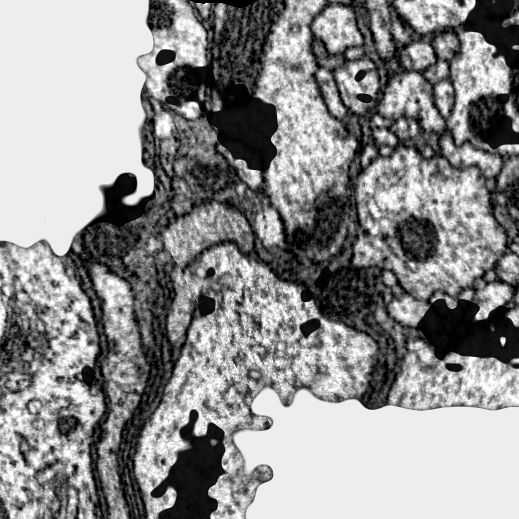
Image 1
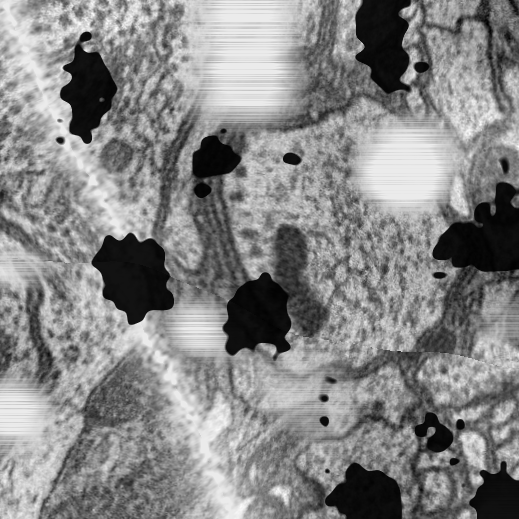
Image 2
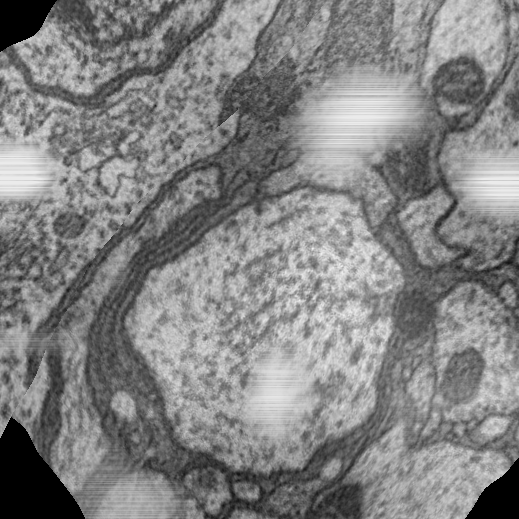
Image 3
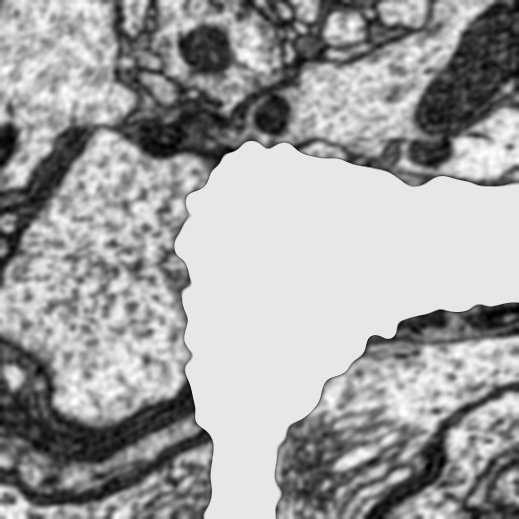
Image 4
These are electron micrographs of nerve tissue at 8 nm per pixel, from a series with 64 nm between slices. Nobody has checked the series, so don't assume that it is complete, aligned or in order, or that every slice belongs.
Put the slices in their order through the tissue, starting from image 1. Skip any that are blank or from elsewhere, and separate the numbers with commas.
1, 4, 3, 2

